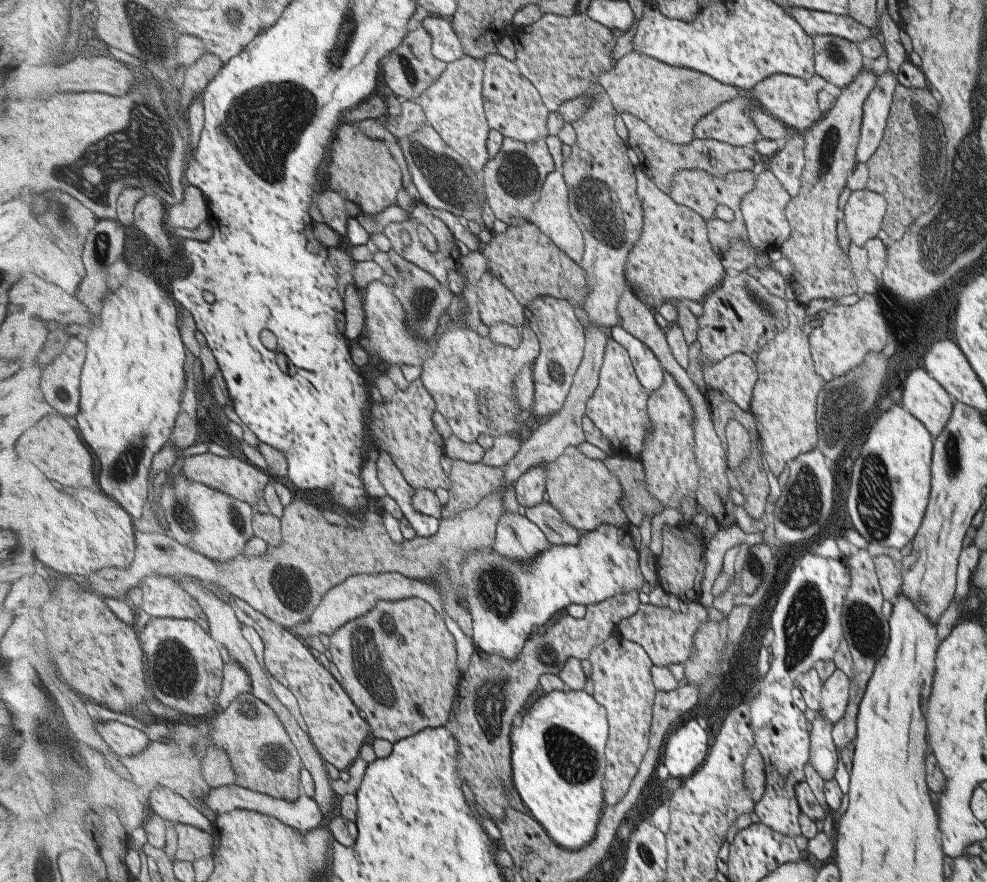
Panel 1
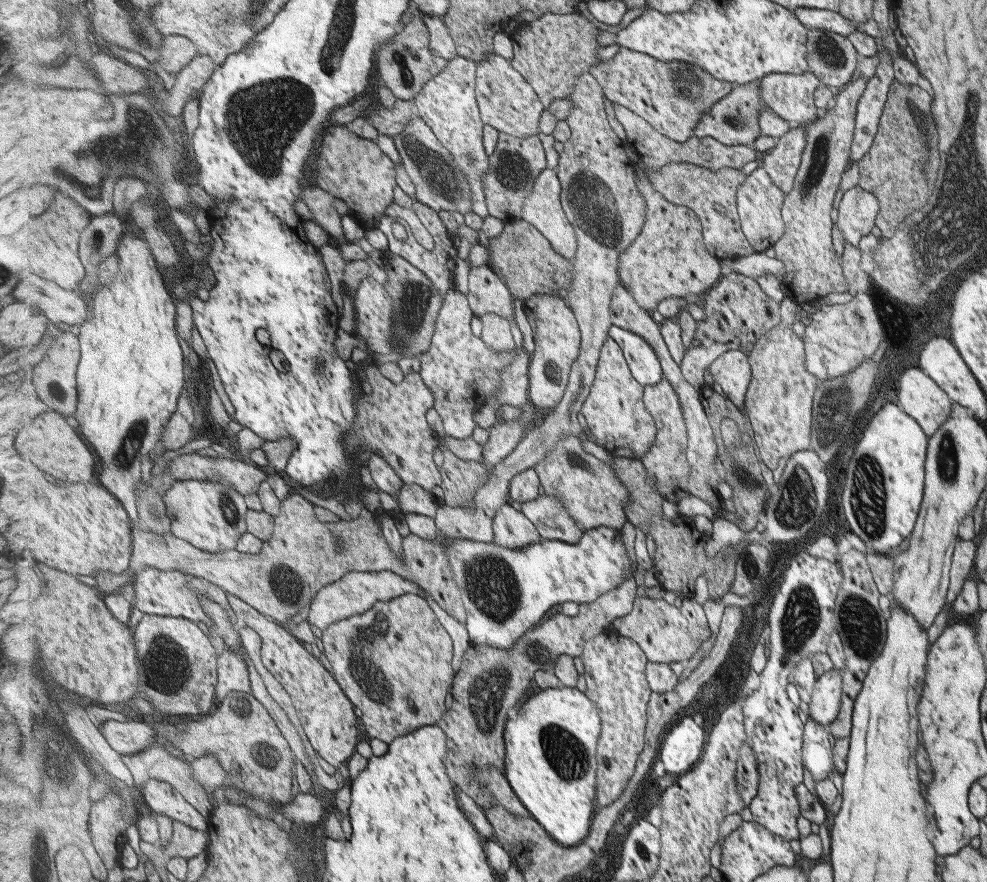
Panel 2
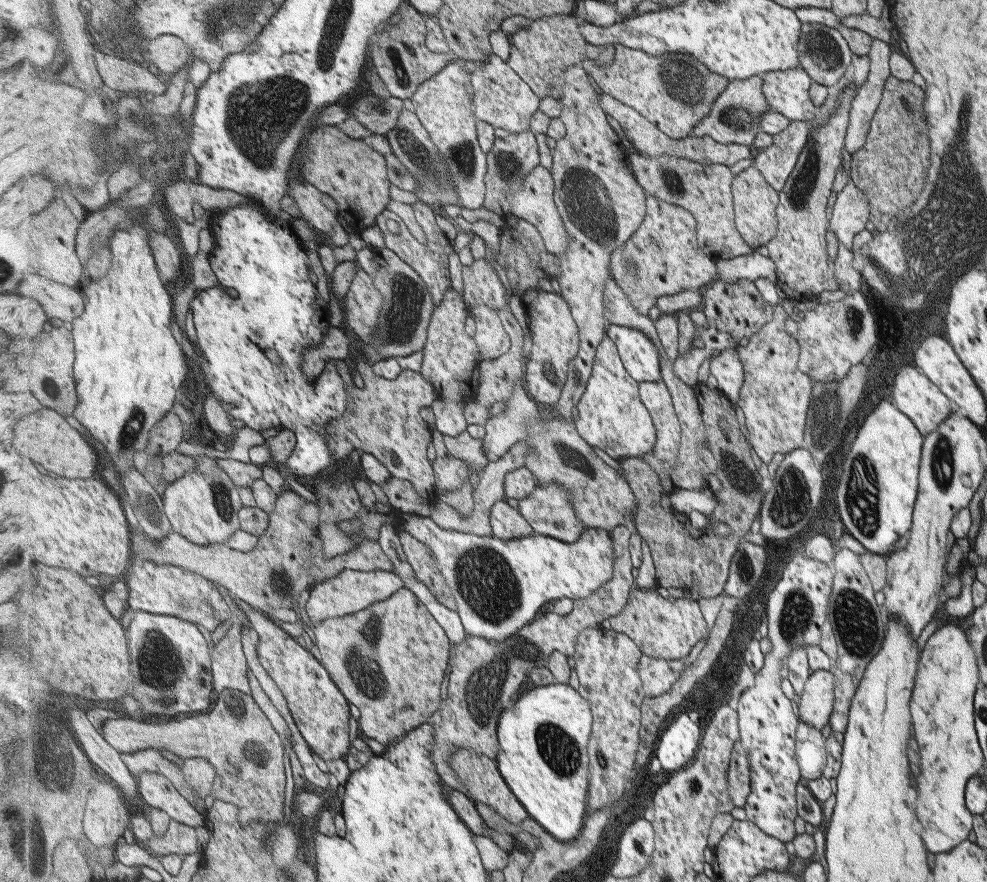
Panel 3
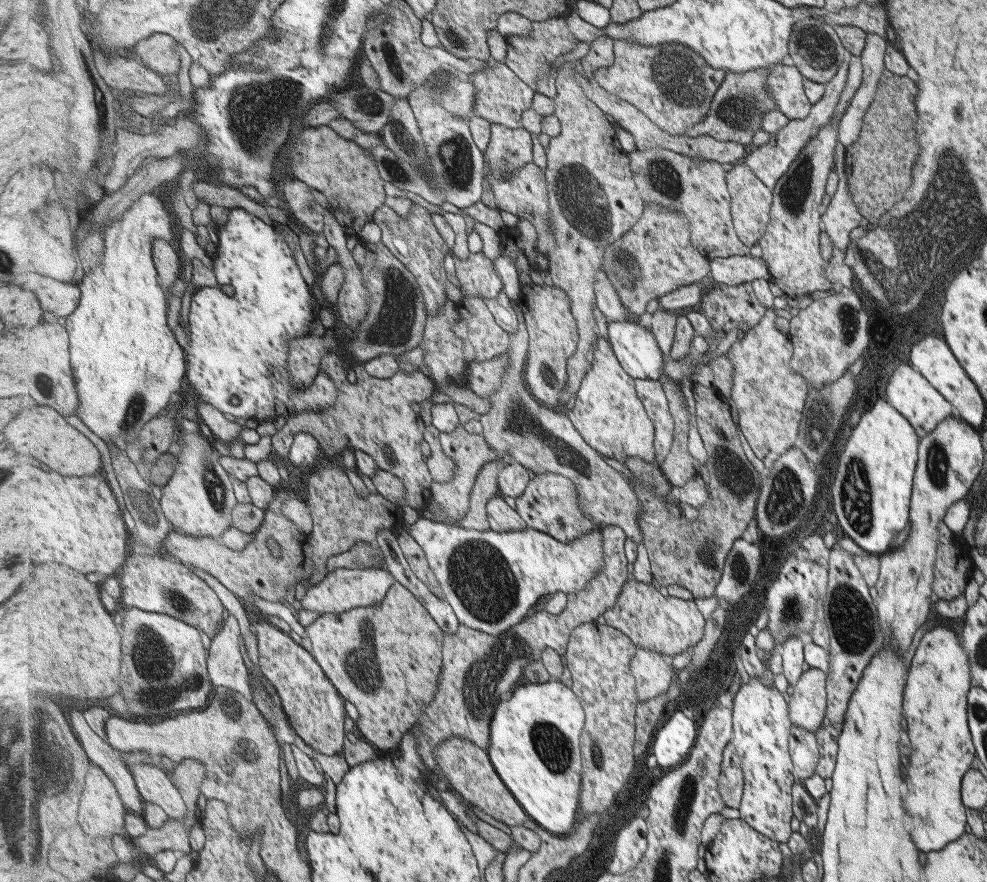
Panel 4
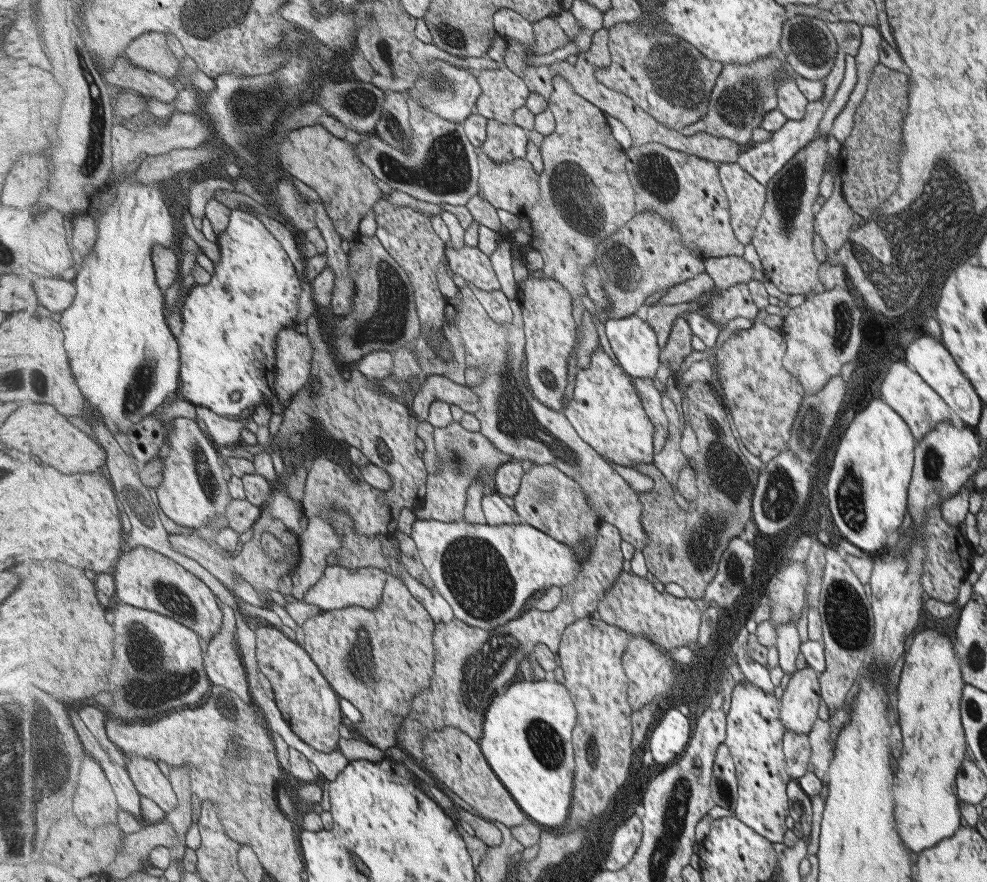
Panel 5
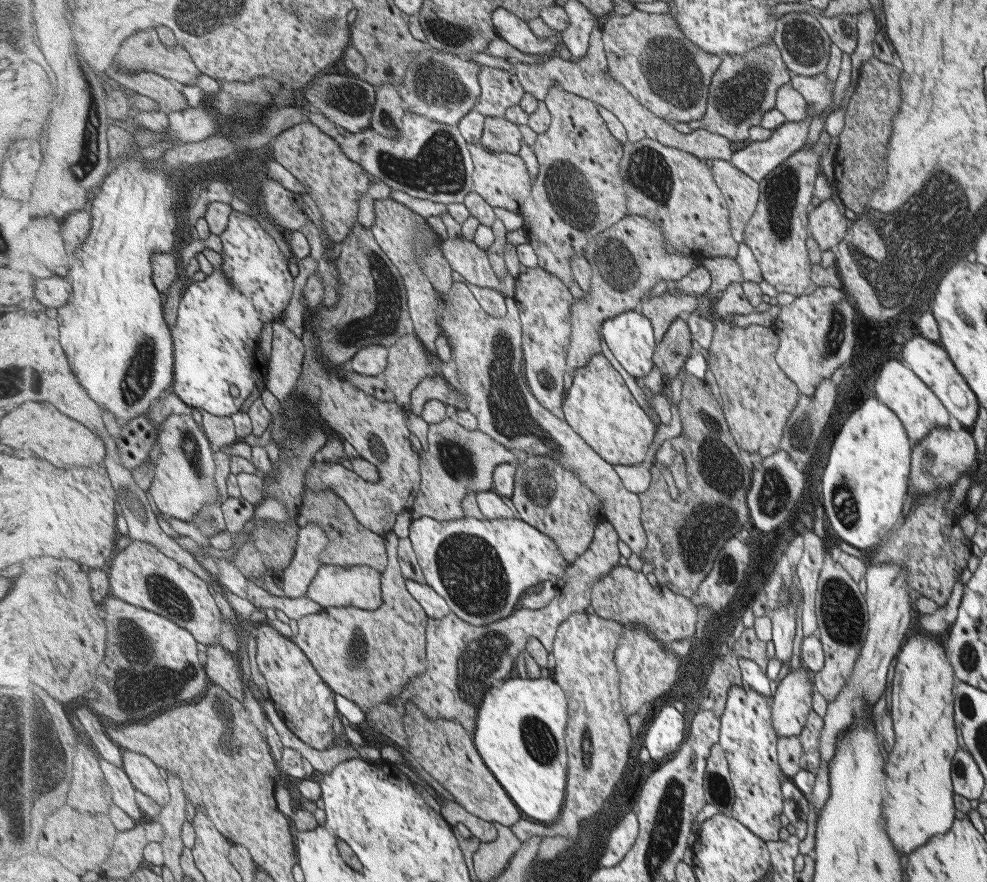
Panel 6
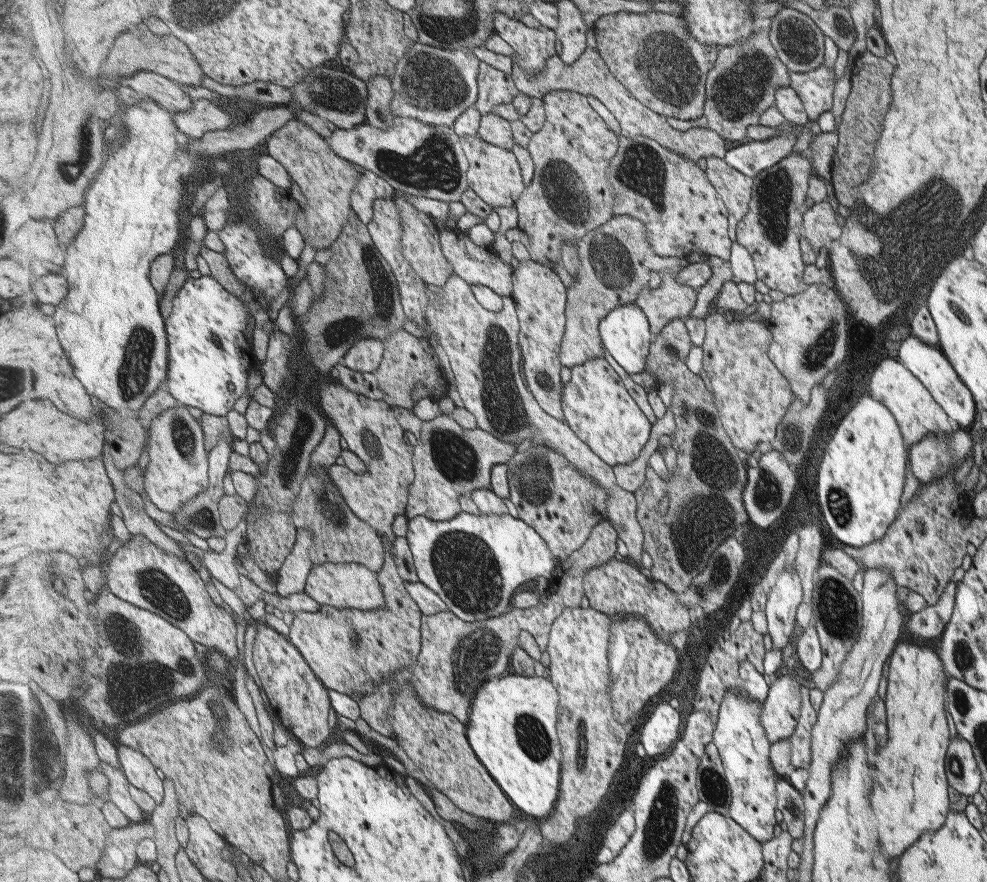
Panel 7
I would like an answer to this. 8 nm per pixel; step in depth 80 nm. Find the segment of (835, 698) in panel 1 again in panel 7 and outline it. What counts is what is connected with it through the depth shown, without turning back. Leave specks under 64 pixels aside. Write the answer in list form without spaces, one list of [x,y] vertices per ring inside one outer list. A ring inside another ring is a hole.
[[[788,674],[768,680],[759,720],[770,744],[794,733],[801,706],[800,686],[801,682]]]

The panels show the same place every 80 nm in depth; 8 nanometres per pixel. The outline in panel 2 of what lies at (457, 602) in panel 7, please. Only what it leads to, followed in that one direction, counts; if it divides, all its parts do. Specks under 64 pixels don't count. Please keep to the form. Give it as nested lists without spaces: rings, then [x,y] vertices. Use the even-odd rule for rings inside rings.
[[[404,513],[404,520],[410,534],[415,534],[445,546],[445,554],[450,559],[455,580],[462,594],[462,601],[468,612],[466,625],[473,643],[486,644],[495,648],[511,649],[528,630],[543,622],[545,614],[559,604],[575,602],[577,604],[593,602],[602,594],[607,594],[622,585],[636,569],[627,546],[623,542],[620,529],[597,527],[585,530],[578,544],[571,545],[559,540],[543,538],[541,543],[533,543],[525,549],[507,549],[493,543],[466,540],[466,538],[446,538],[438,528],[436,520],[422,514]]]

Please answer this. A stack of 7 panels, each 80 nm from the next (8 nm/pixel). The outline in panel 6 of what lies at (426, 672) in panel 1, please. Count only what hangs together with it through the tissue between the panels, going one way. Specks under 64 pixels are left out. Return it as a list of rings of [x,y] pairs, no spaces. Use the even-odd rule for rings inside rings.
[[[393,531],[385,536],[390,561],[382,573],[384,603],[377,610],[329,606],[319,614],[296,620],[297,635],[291,637],[336,694],[352,701],[362,711],[364,723],[361,726],[369,730],[367,736],[378,738],[384,745],[392,743],[391,739],[367,722],[367,714],[377,705],[401,696],[412,678],[427,670],[427,625],[430,621],[424,606],[408,591],[399,560],[399,536]],[[371,640],[381,648],[371,650]]]

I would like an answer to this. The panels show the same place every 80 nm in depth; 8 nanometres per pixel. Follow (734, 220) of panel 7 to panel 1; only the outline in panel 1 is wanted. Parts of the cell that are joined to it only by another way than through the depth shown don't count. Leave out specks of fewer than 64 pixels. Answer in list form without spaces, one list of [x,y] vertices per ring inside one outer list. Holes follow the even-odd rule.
[[[764,169],[756,175],[753,188],[743,195],[740,202],[740,212],[746,224],[748,241],[761,253],[773,252],[789,238],[790,226],[783,212],[789,202],[789,193],[778,183],[777,178],[769,169]]]

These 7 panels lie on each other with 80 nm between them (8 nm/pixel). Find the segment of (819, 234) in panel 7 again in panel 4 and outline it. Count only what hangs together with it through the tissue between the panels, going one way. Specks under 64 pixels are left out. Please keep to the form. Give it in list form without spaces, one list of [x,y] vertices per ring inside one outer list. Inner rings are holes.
[[[837,140],[833,148],[833,170],[838,176],[837,188],[829,199],[829,205],[822,209],[820,229],[827,234],[835,248],[841,251],[849,249],[849,232],[859,226],[861,216],[855,210],[852,194],[850,193],[845,174],[845,150]]]

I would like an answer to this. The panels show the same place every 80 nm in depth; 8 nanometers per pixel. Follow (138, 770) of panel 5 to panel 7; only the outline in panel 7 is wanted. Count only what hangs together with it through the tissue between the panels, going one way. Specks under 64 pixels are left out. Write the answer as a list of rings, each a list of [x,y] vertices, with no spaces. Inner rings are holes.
[[[125,745],[118,747],[120,763],[130,783],[145,792],[148,792],[161,804],[164,801],[166,790],[165,779],[159,776],[157,767],[141,752]]]

